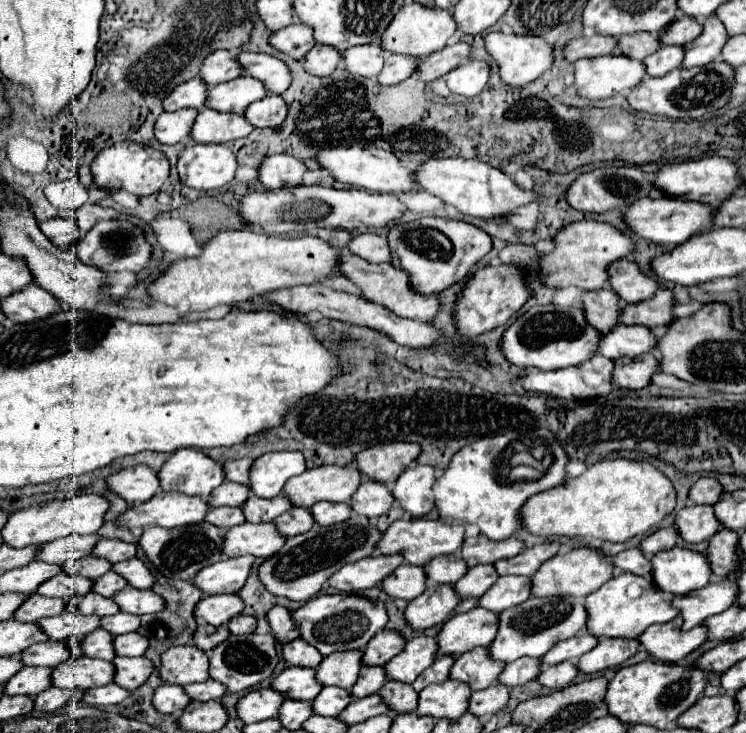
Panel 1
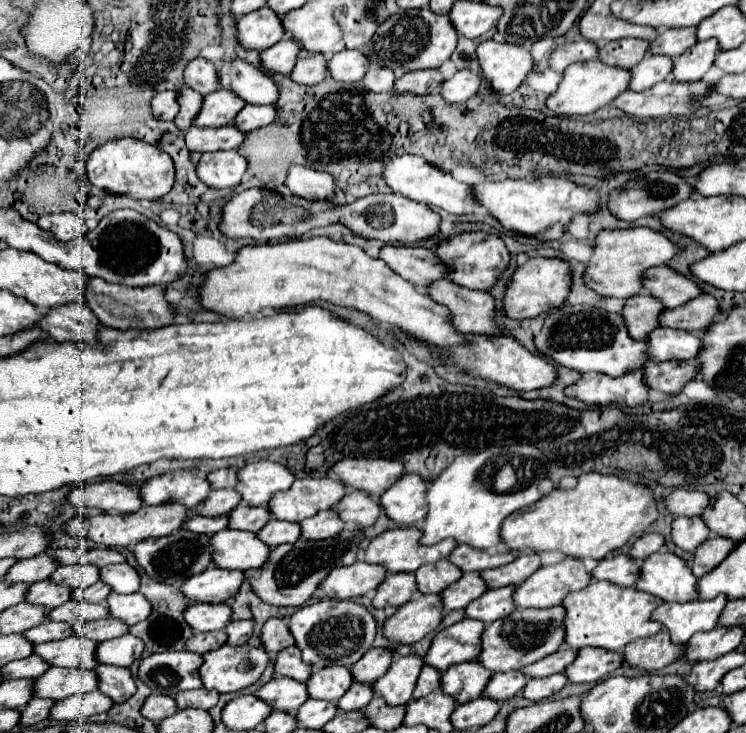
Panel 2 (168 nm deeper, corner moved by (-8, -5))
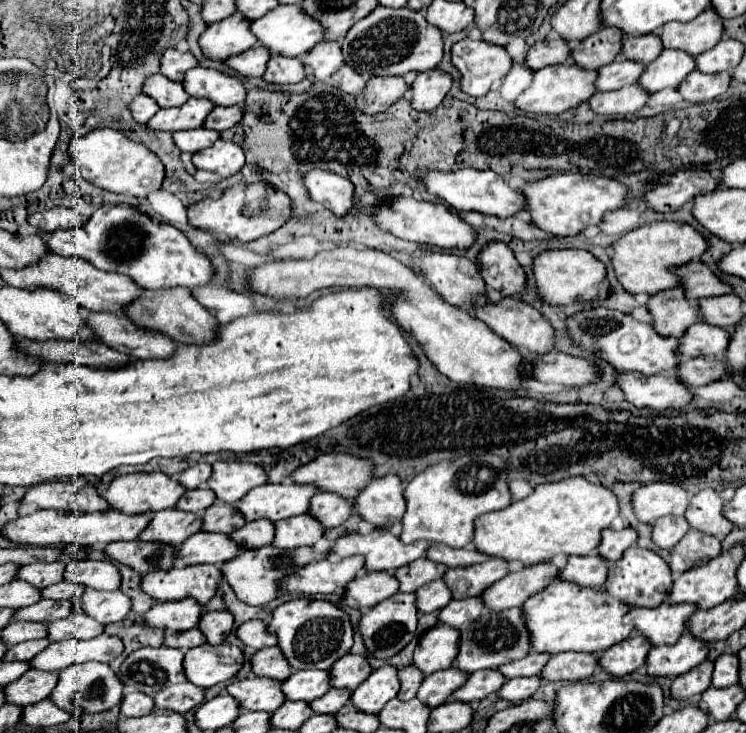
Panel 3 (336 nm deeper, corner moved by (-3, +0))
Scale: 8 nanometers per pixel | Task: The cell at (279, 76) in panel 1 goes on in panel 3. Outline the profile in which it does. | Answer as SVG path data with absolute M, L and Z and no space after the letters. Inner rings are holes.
M195 67L185 73L185 91L191 97L207 97L215 105L241 105L247 97L247 89L233 73L221 73L209 67Z

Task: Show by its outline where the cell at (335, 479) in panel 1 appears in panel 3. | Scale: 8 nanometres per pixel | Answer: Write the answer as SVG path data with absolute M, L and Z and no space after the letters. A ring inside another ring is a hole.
M267 483L255 487L249 495L241 499L237 507L249 521L261 517L281 521L293 515L307 513L307 505L311 503L311 497L317 491L319 491L317 487L299 483Z

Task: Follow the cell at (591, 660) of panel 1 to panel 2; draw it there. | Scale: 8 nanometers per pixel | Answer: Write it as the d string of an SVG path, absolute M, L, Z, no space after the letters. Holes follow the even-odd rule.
M580 648L574 662L564 670L570 682L598 682L624 664L620 652L604 652L604 648Z

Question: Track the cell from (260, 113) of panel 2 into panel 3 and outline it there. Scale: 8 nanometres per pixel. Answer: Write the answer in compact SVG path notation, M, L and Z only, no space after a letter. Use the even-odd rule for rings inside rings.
M231 105L231 107L215 107L211 115L205 121L205 127L215 129L215 131L225 131L235 127L243 119L243 107L241 105Z

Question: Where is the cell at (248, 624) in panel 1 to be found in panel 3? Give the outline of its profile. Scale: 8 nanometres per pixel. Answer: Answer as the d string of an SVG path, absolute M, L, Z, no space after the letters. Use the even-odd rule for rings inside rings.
M205 611L199 621L199 629L207 637L207 643L219 645L233 631L233 621L235 619L231 619L227 611Z

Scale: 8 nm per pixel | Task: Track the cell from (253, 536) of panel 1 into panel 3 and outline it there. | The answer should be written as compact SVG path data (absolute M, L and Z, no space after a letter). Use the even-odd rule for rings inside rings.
M199 531L197 535L191 535L177 551L177 557L185 565L197 565L197 563L213 563L223 565L229 559L235 559L235 555L241 555L243 549L237 545L229 535L219 533L207 533Z

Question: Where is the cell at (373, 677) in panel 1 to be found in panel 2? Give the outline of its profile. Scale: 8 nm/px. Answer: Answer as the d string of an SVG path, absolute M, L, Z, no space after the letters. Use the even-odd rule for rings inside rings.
M352 684L348 688L348 692L338 700L338 708L352 712L352 710L360 710L364 708L364 704L368 704L368 700L372 700L372 686L370 684Z

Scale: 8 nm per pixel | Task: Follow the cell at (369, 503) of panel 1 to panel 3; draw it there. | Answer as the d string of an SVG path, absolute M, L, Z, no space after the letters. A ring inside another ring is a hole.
M321 491L311 499L309 513L317 521L321 521L323 527L339 527L351 517L353 507L351 507L351 501L329 491Z

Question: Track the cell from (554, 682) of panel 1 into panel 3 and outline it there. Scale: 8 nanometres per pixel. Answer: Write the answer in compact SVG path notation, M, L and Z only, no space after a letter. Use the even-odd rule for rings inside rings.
M517 677L517 679L509 679L501 691L499 697L511 701L511 703L521 703L527 701L541 685L539 677Z

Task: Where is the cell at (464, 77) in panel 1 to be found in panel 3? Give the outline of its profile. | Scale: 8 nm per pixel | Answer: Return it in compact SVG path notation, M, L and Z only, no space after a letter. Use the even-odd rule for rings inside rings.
M441 69L423 71L411 85L411 101L417 111L433 111L449 93L453 77Z

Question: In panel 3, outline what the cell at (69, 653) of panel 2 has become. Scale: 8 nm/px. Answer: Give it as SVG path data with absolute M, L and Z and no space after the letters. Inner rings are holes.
M35 639L35 641L25 641L25 643L17 643L13 647L9 647L5 661L31 661L39 651L43 651L43 647L49 647L49 639Z

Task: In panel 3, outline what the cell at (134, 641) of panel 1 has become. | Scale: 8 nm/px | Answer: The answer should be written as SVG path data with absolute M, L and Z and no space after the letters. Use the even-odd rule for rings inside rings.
M101 633L87 641L69 639L69 641L51 643L45 651L41 651L29 663L33 669L59 673L59 671L63 671L63 667L69 667L75 663L85 663L85 661L111 663L121 653L123 653L123 641L117 635Z

